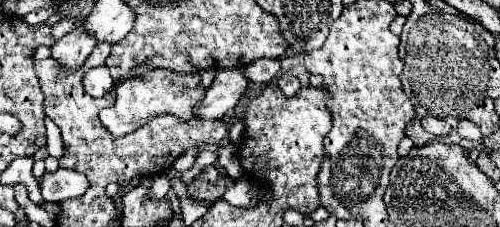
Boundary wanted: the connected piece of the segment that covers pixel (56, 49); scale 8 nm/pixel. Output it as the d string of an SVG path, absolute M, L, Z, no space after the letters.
M76 19L74 29L52 45L52 57L58 59L68 71L82 67L84 59L92 53L98 39L86 31L86 19Z

